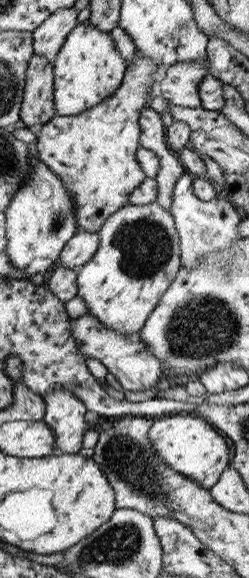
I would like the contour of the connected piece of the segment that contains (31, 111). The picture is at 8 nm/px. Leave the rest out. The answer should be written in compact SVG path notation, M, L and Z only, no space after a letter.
M32 53L24 78L19 121L35 130L56 115L52 99L52 63L45 56Z

